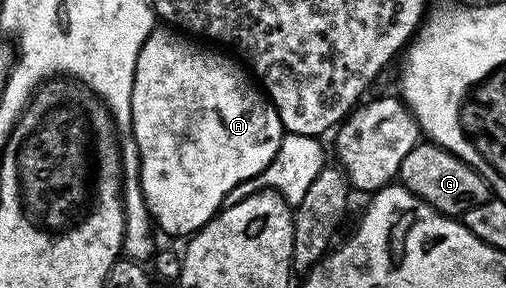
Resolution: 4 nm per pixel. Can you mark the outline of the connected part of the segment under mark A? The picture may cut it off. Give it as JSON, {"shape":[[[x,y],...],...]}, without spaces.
{"shape":[[[170,26],[152,28],[150,38],[144,42],[137,54],[129,119],[131,119],[131,132],[135,135],[135,144],[139,147],[139,188],[143,191],[144,198],[147,199],[145,207],[150,212],[151,219],[157,225],[160,233],[162,233],[161,231],[168,232],[171,236],[183,236],[182,238],[190,237],[198,232],[200,228],[205,227],[224,207],[225,201],[228,199],[226,196],[238,184],[243,184],[246,180],[254,181],[259,177],[273,162],[273,158],[277,154],[285,135],[283,123],[277,114],[275,105],[267,99],[266,92],[252,79],[248,69],[234,55],[228,54],[223,50],[216,50],[211,46],[204,46],[202,43],[192,39],[190,35],[180,34]]]}

